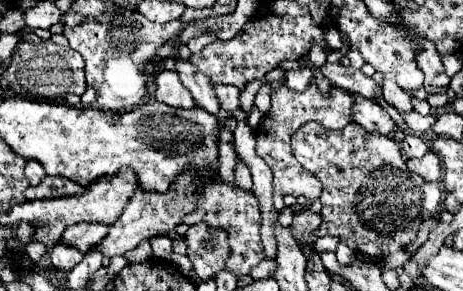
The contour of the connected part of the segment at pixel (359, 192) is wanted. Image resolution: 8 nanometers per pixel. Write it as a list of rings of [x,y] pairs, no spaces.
[[[307,122],[303,124],[291,138],[293,156],[297,162],[309,170],[323,184],[323,212],[321,226],[335,230],[333,236],[339,236],[343,244],[347,244],[361,258],[385,258],[391,252],[403,250],[411,242],[415,242],[421,224],[429,218],[435,218],[443,210],[443,188],[439,182],[427,182],[421,176],[415,176],[407,168],[407,160],[397,144],[397,140],[379,134],[367,134],[359,124],[349,122],[339,130],[339,136],[331,138],[331,130],[321,124]]]

